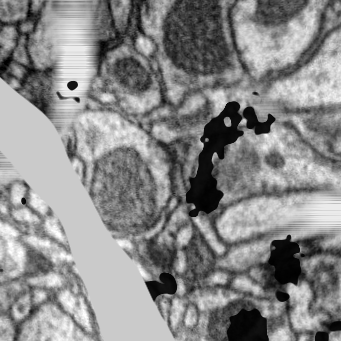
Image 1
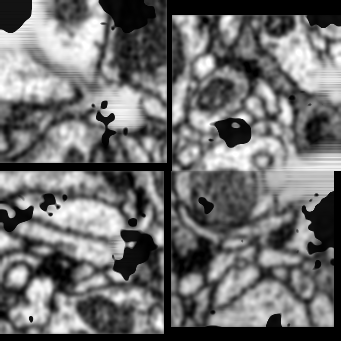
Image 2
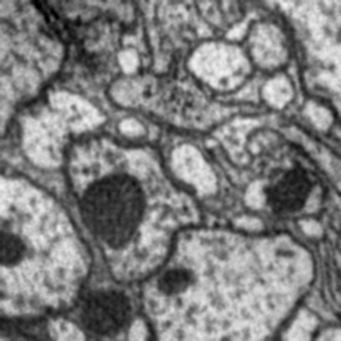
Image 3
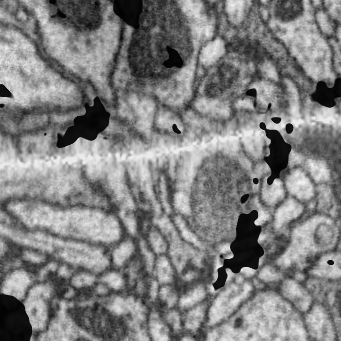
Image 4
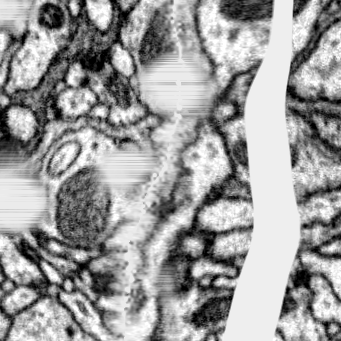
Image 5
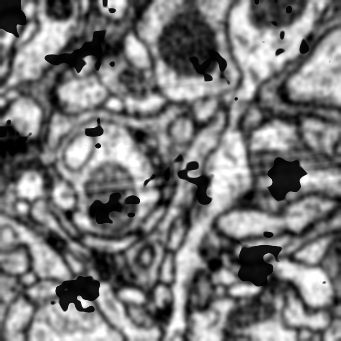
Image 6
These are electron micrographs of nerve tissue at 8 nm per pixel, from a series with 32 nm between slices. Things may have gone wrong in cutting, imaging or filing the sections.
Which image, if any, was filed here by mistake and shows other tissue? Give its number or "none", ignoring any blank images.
3

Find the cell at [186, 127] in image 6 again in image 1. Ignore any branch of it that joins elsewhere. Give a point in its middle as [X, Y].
[196, 101]

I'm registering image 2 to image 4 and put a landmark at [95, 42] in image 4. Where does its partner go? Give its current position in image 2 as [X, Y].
[82, 34]

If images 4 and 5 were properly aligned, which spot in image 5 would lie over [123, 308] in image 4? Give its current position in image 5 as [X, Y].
[186, 299]

